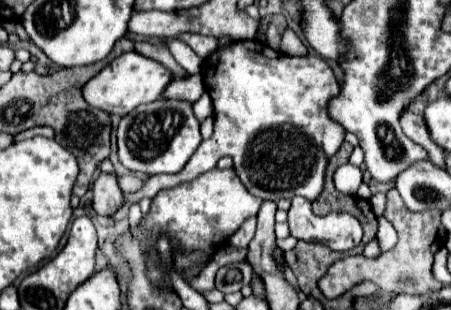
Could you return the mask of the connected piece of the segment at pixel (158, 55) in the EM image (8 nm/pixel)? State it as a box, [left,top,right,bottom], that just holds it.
[136,42,188,78]

